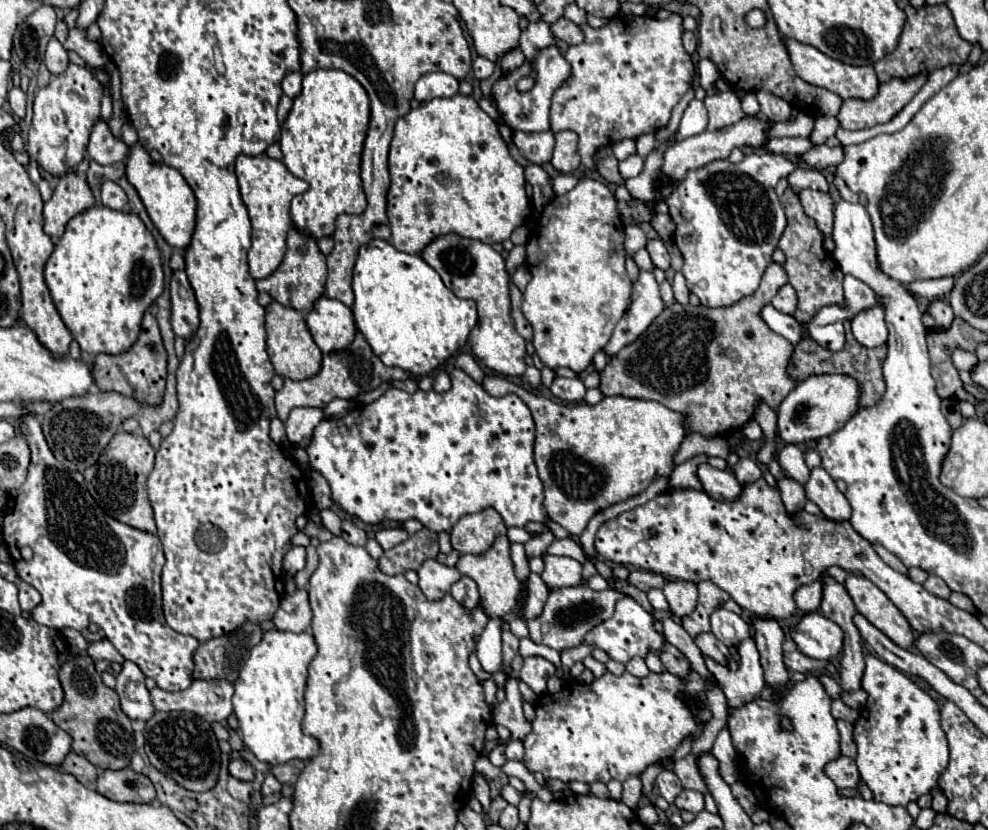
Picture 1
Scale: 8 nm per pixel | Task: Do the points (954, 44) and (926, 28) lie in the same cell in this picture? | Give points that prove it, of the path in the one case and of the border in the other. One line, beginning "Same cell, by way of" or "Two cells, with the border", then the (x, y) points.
Same cell, by way of (940, 36)

